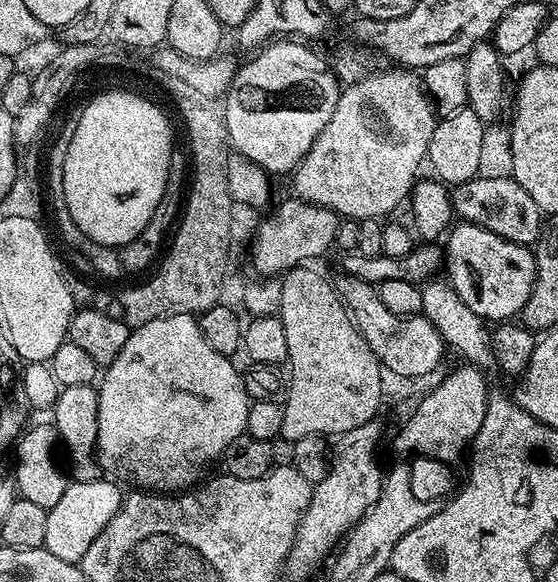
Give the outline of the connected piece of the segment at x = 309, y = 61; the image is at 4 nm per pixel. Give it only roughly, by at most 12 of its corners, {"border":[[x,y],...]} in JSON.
{"border":[[299,39],[264,44],[225,94],[227,140],[290,174],[341,82]]}

